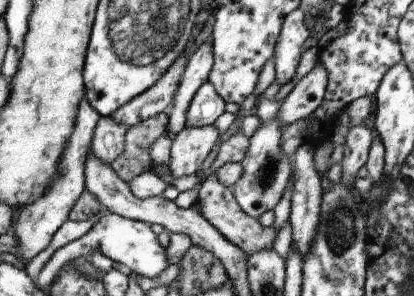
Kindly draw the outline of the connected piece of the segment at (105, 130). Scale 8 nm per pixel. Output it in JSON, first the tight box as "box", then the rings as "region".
{"box":[92,116,130,164],"region":[[[112,116],[99,119],[92,140],[92,150],[107,164],[112,164],[126,147],[126,135],[130,128],[118,123]]]}

